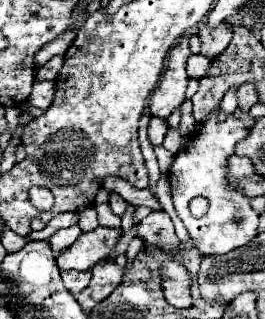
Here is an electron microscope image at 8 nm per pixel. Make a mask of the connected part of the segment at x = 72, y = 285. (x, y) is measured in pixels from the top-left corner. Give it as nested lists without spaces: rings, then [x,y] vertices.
[[[64,271],[62,281],[64,281],[64,287],[76,295],[76,293],[80,293],[80,289],[84,289],[88,285],[90,271]]]

